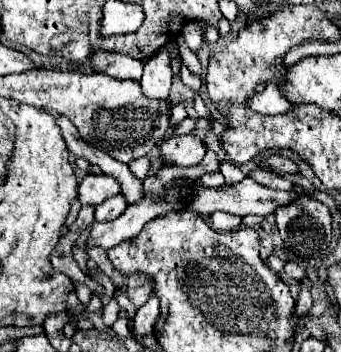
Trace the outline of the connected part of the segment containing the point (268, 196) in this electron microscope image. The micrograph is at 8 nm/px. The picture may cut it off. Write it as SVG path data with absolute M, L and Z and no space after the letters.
M244 179L242 183L234 185L234 187L218 187L218 189L198 189L192 197L192 201L188 203L188 209L190 211L196 211L200 215L210 215L214 211L226 211L226 213L232 213L232 215L270 215L274 213L274 209L278 207L284 207L284 205L290 205L294 201L298 201L298 191L292 189L292 191L276 191L276 189L268 189L260 183L256 183L254 179Z

